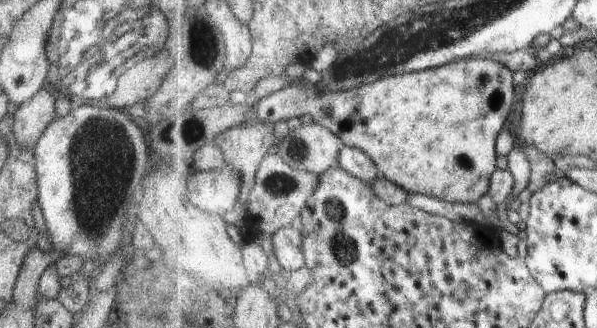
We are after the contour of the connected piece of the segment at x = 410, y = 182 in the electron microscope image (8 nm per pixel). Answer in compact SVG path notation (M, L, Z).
M473 57L469 60L461 60L457 62L449 62L438 68L428 69L422 72L413 72L410 74L401 74L396 76L382 77L370 84L365 84L353 89L341 90L338 92L322 92L318 84L308 84L302 87L297 81L289 86L271 94L267 98L259 99L259 102L254 110L251 111L247 122L260 119L263 121L277 122L281 119L288 119L291 123L301 120L313 120L325 127L331 129L335 135L338 135L347 146L363 149L367 155L370 155L375 163L379 166L380 173L388 177L391 181L404 187L410 193L427 194L433 197L438 197L450 202L475 203L479 201L483 195L490 192L492 186L492 177L498 171L497 168L497 139L501 135L501 131L505 129L511 111L515 107L515 99L517 99L517 85L515 85L515 77L507 64L498 62L491 57Z

